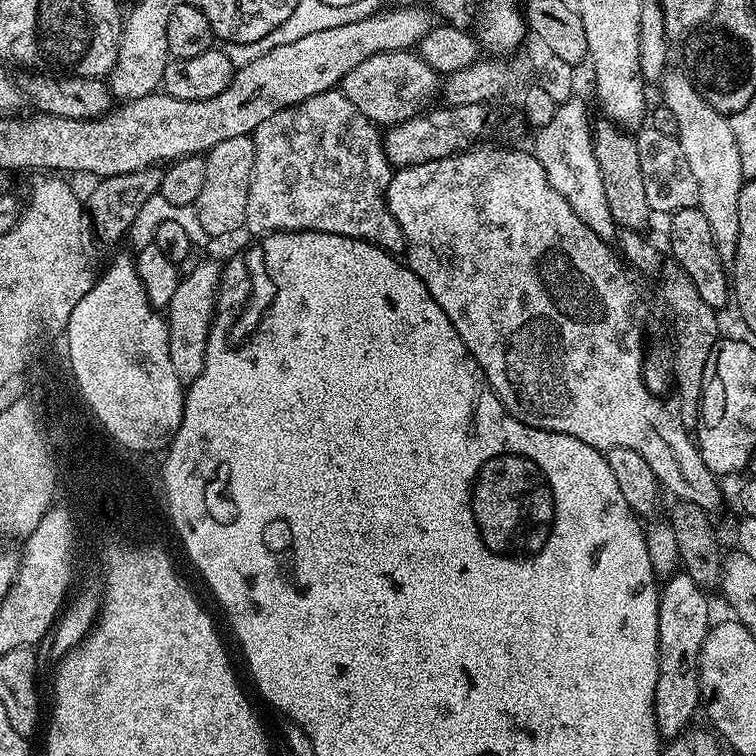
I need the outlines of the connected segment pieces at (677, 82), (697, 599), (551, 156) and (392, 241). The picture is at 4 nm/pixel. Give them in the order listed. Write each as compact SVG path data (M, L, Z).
M667 69L658 82L658 88L662 92L661 103L670 108L678 121L677 140L682 146L682 154L686 154L686 162L690 162L694 182L698 182L698 207L710 224L719 263L731 265L738 246L738 194L746 179L742 154L738 154L738 141L727 117L705 102L689 75Z
M683 570L669 575L659 589L660 605L658 606L658 642L660 643L660 673L656 679L656 705L652 707L656 715L656 728L665 741L671 741L685 732L693 723L692 715L701 707L702 697L698 691L700 677L697 675L700 666L700 652L704 648L704 639L710 630L708 624L708 600L705 589L690 578Z
M558 110L554 118L546 126L542 126L535 135L534 155L538 162L542 162L542 170L546 170L550 186L554 186L554 190L558 190L558 194L562 194L562 198L566 198L566 202L570 202L570 206L584 220L595 222L597 225L608 224L612 216L607 208L602 173L595 158L592 124L584 110Z
M333 90L314 94L294 106L278 110L278 114L270 114L251 137L256 144L256 161L246 202L244 223L247 231L252 231L257 238L273 232L334 233L375 242L393 254L405 251L404 236L396 227L387 204L394 165L384 153L384 142L377 125L367 120L362 110L358 110L343 92Z

